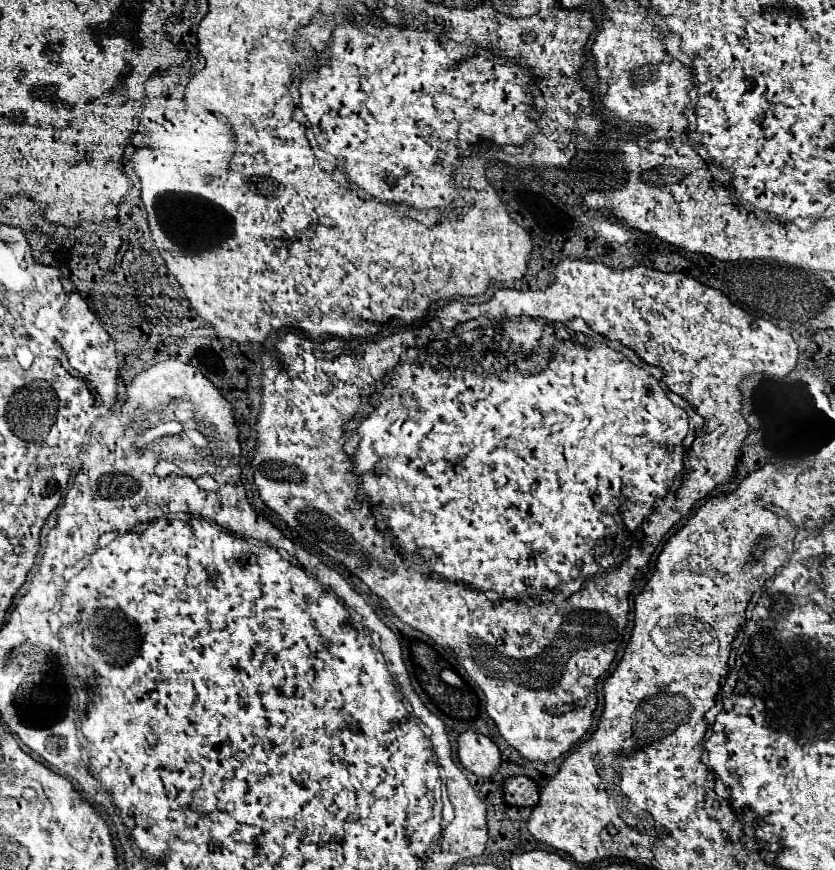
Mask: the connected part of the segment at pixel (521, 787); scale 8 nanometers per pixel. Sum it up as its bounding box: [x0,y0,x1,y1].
[502,776,540,806]

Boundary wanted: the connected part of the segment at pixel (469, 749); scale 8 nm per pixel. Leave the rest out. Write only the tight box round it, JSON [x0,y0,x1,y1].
[458,730,500,776]

